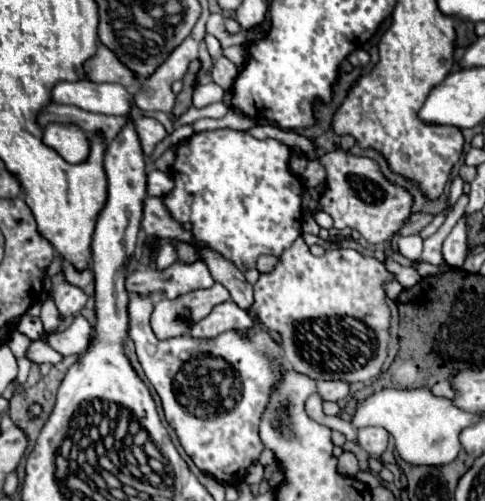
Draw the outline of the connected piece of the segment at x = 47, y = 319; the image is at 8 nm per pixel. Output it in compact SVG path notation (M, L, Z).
M46 299L46 301L42 303L42 313L40 313L40 319L42 319L42 323L44 323L44 331L46 331L46 333L56 331L56 329L60 327L62 317L60 317L60 313L58 313L56 305L52 303L52 299Z

